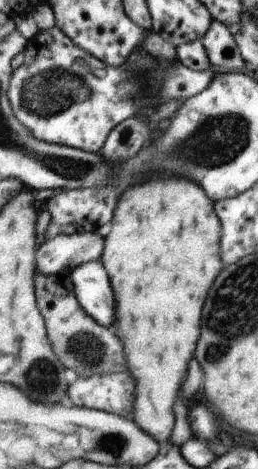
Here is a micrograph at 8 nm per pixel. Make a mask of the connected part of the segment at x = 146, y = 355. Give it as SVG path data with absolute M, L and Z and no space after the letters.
M151 178L143 184L139 184L139 188L127 188L127 192L119 198L117 208L113 212L111 230L105 236L107 248L102 247L102 254L99 258L102 265L107 264L107 272L111 272L111 288L115 288L115 324L113 324L113 328L115 328L115 336L119 336L119 340L123 340L123 348L127 348L127 372L135 380L134 411L130 415L134 423L143 432L158 441L160 447L170 439L171 431L174 430L174 422L177 420L174 416L175 398L177 398L181 382L187 374L187 362L193 356L195 342L197 342L197 336L199 336L199 312L201 312L201 304L203 304L203 298L205 298L205 290L211 286L211 282L215 280L215 276L221 270L219 246L217 246L217 242L219 242L219 220L217 220L218 215L213 214L211 206L214 206L214 202L211 204L210 197L207 198L197 184L193 184L189 180L181 180L181 178L179 180L177 178Z

